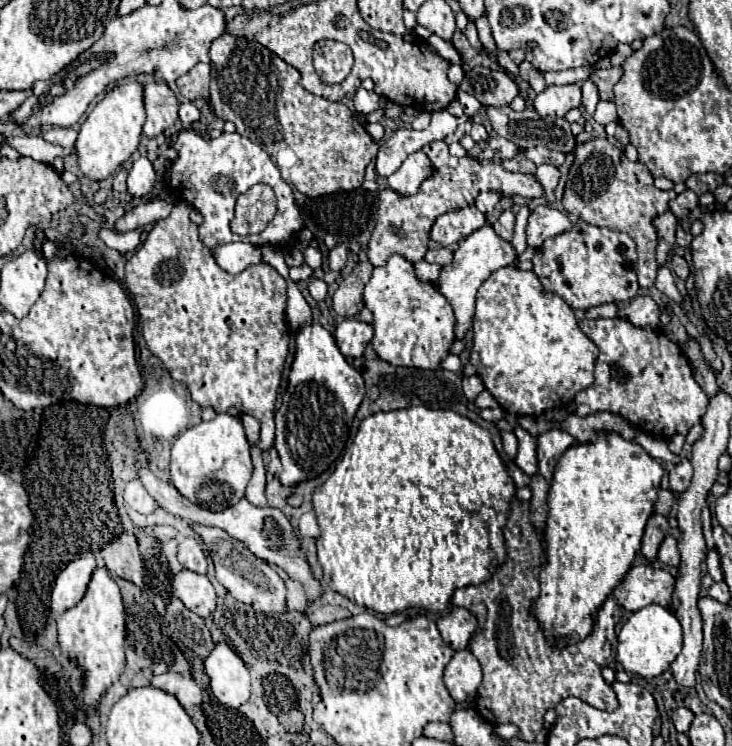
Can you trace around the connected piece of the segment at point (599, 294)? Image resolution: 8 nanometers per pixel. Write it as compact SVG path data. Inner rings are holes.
M578 220L568 232L562 232L554 238L546 238L540 248L536 248L532 258L532 270L542 282L546 292L558 294L570 308L574 310L588 310L592 306L608 304L608 302L626 302L638 294L638 280L636 280L636 244L628 234L614 232L608 228L598 228Z

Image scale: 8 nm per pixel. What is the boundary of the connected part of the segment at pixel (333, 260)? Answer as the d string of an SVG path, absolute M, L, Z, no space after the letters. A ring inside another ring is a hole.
M338 242L338 246L334 250L330 250L330 256L328 256L330 268L340 272L344 268L344 264L346 264L346 254L348 254L348 248L342 242Z

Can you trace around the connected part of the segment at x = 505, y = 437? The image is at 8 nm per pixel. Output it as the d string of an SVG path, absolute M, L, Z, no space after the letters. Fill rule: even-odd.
M504 432L502 434L502 444L504 444L506 454L514 460L516 458L516 452L518 452L518 440L516 440L516 436L512 432Z

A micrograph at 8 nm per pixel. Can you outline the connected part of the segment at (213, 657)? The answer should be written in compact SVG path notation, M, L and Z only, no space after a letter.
M218 642L204 660L204 666L210 676L210 688L220 704L238 708L250 698L248 668L230 644Z

